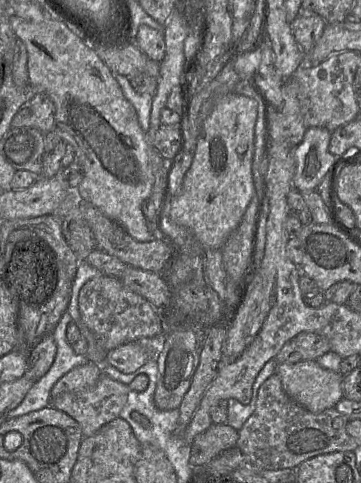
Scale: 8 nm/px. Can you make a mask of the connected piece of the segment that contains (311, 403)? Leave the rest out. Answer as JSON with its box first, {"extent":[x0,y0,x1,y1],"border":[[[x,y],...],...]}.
{"extent":[275,360,344,414],"border":[[[302,360],[294,364],[277,364],[275,374],[280,378],[286,394],[311,413],[318,414],[333,408],[344,397],[341,373],[324,369],[315,360]]]}

